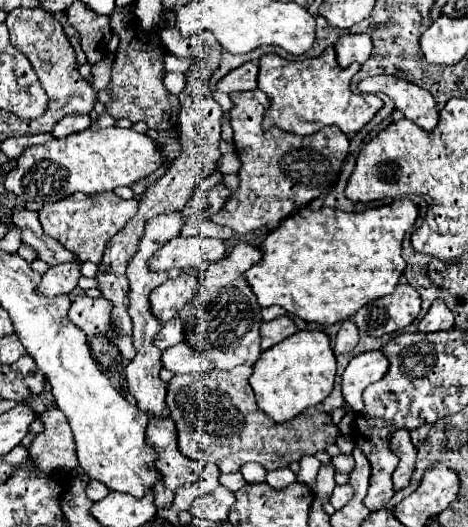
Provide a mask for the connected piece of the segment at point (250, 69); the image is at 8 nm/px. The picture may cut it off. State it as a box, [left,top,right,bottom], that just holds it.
[217,62,257,94]

